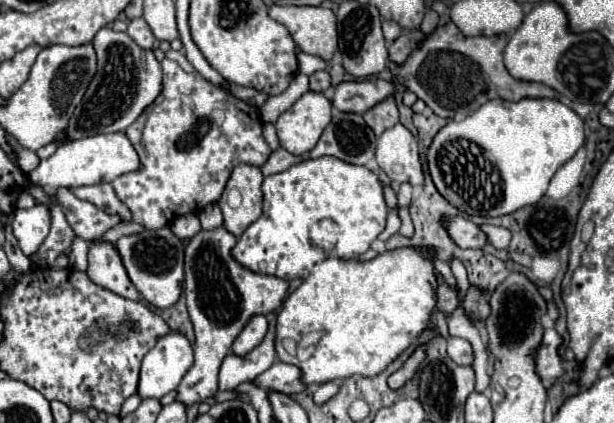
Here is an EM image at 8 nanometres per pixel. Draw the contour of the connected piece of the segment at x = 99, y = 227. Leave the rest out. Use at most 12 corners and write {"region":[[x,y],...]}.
{"region":[[58,189],[74,233],[84,241],[100,239],[120,223],[96,205]]}

